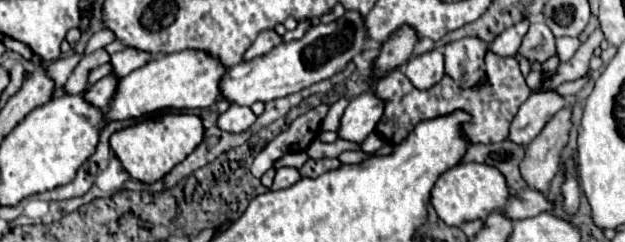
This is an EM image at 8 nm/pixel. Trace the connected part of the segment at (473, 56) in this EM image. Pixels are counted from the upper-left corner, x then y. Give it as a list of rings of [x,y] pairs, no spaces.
[[[461,38],[445,44],[445,74],[451,76],[461,86],[475,86],[483,72],[483,60],[487,54],[487,44],[479,38]]]

